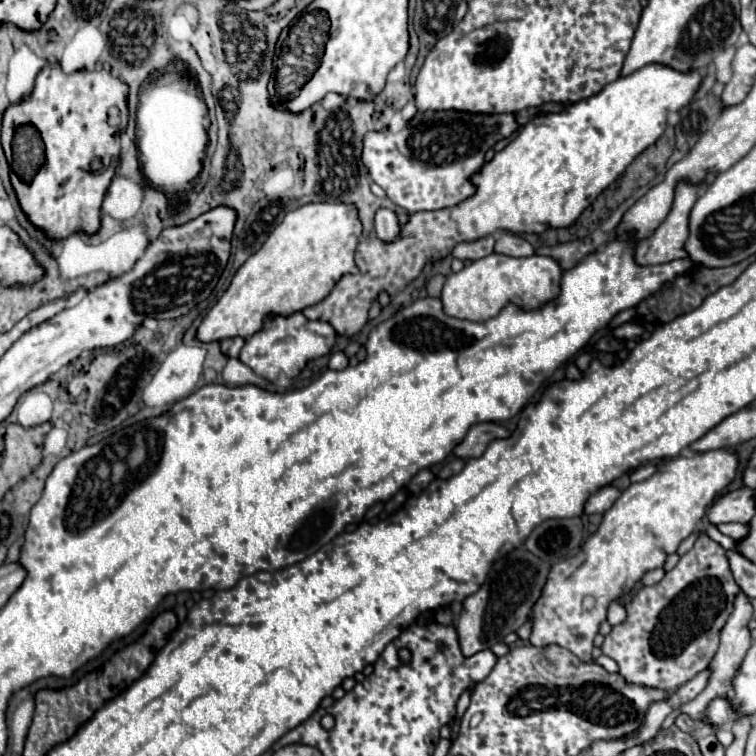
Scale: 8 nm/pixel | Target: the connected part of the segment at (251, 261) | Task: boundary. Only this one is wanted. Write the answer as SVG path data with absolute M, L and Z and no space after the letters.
M311 203L289 211L285 219L275 227L275 231L267 237L263 247L237 269L229 289L197 327L197 339L201 343L223 341L229 337L249 339L253 333L263 329L265 317L289 317L293 313L303 311L305 307L323 301L345 273L355 271L353 253L359 243L361 229L363 227L359 223L359 217L355 215L355 207L347 207L345 203Z

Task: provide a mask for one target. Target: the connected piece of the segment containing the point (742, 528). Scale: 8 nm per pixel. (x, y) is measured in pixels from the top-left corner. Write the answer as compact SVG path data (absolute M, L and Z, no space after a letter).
M729 523L718 525L717 528L723 534L732 537L736 541L739 541L748 535L748 526L741 523Z

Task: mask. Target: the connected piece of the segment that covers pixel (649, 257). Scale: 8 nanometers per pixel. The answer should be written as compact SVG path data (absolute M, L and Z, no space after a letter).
M679 183L675 191L673 207L667 219L657 227L657 231L649 239L641 239L635 247L635 263L637 265L661 265L675 259L687 259L683 251L683 243L687 239L687 223L689 211L699 197L699 187Z

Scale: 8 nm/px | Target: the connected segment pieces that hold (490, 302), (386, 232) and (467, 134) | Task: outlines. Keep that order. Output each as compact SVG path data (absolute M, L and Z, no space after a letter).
M489 255L471 265L463 267L459 273L451 273L443 285L443 311L455 319L469 321L487 321L495 317L509 303L531 311L539 309L559 297L561 291L561 267L551 257L531 255L531 257L507 257L507 255Z
M381 207L375 213L375 231L377 231L379 239L383 239L383 241L397 239L399 237L399 221L397 221L397 215L391 209Z
M459 111L417 113L415 119L411 119L399 133L391 133L387 129L379 133L367 133L363 141L363 163L371 171L373 181L385 189L387 197L395 205L403 207L407 213L447 209L475 193L475 187L471 187L469 177L483 165L485 151L491 149L499 139L509 137L515 129L515 115L473 115Z

